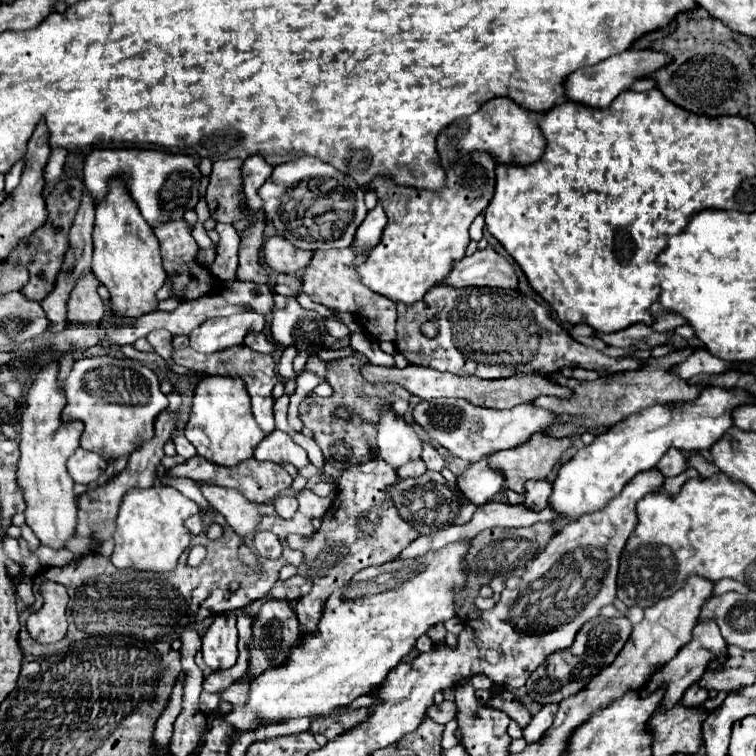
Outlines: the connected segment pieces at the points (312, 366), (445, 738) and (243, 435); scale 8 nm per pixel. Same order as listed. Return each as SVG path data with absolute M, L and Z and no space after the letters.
M310 354L305 364L305 370L318 372L318 374L324 376L326 374L326 366L328 366L328 362L322 362L322 360L318 360L316 355Z
M450 720L446 726L444 726L444 734L442 734L442 748L448 750L452 746L458 744L458 738L454 736L454 730L456 730L456 720Z
M204 376L196 384L192 412L184 434L196 446L198 456L220 466L236 466L252 458L254 448L266 436L250 410L250 396L244 380L234 376Z

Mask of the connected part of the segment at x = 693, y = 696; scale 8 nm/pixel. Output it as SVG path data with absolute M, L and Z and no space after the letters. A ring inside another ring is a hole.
M698 682L692 684L692 686L684 692L684 696L682 696L682 704L684 704L684 706L692 706L692 708L704 704L706 700L708 700L708 692L706 692Z

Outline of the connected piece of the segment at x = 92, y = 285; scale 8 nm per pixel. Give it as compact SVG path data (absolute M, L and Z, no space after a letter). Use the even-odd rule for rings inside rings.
M84 272L74 290L70 292L68 300L68 322L98 322L106 314L106 306L102 298L98 296L100 280L94 276L94 272Z

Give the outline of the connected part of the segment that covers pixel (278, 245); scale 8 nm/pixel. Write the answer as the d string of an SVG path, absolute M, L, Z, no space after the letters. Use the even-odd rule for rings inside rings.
M280 236L268 238L262 246L262 258L268 268L282 274L294 274L298 270L304 270L310 262L312 252L302 252L294 248L288 240L282 240Z

